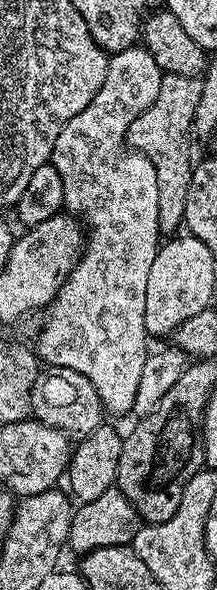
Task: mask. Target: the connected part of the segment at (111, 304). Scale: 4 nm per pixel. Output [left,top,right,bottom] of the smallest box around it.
[36,47,164,414]

